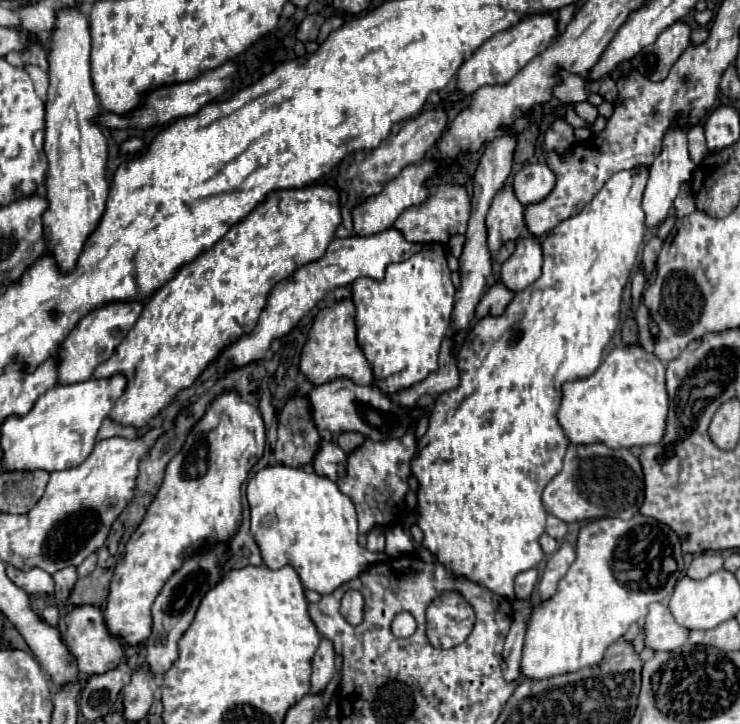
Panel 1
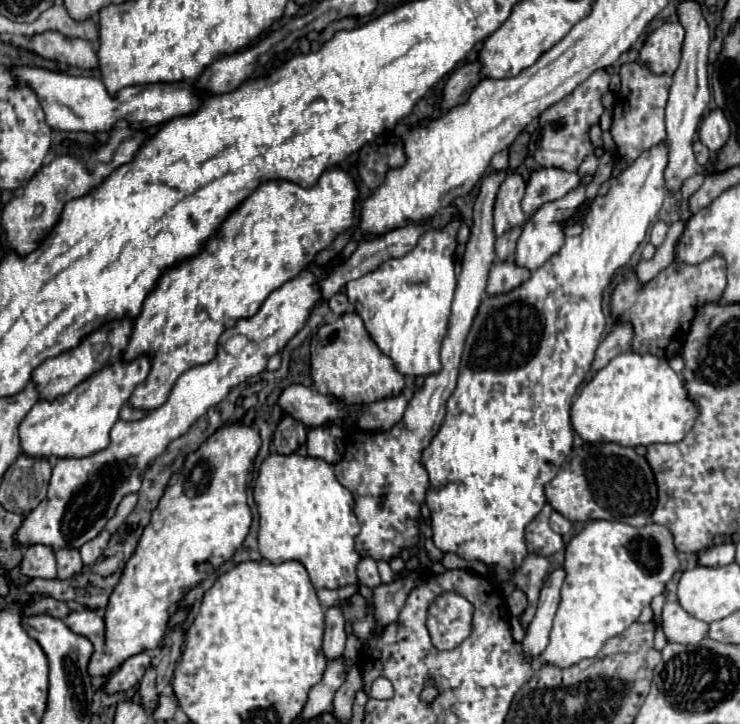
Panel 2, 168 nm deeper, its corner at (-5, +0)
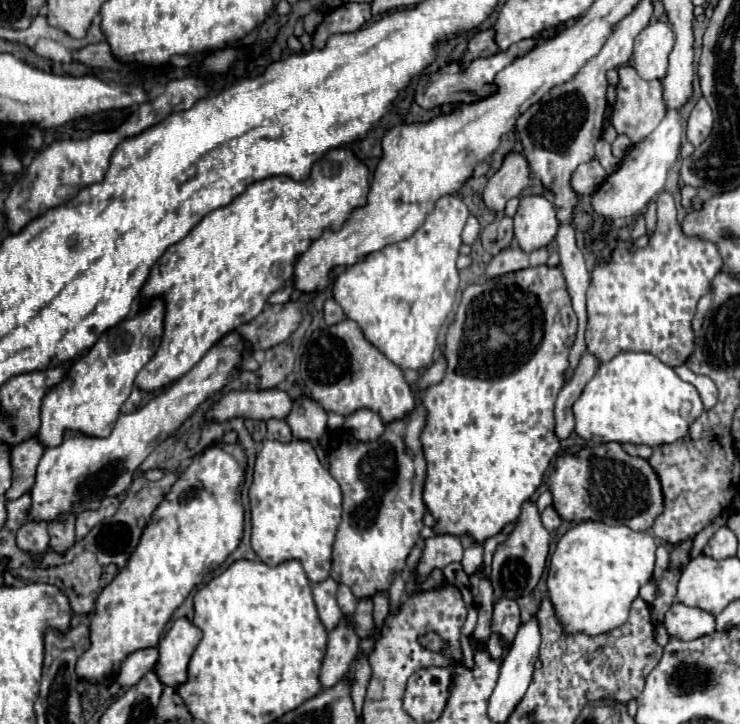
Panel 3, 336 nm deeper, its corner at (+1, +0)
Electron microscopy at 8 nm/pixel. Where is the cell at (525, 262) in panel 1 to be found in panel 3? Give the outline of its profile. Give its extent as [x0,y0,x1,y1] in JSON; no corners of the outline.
[513,194,559,252]

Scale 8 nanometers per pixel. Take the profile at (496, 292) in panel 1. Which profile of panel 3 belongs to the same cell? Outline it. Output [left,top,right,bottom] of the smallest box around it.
[485,246,549,278]

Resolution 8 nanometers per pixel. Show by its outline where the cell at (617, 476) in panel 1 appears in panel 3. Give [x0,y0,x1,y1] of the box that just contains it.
[547,442,663,530]

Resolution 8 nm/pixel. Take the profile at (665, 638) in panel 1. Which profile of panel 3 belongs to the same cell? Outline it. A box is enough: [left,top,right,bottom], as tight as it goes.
[663,602,715,640]

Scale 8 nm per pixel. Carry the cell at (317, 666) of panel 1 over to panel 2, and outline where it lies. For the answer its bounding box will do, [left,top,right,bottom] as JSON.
[323,606,345,660]

